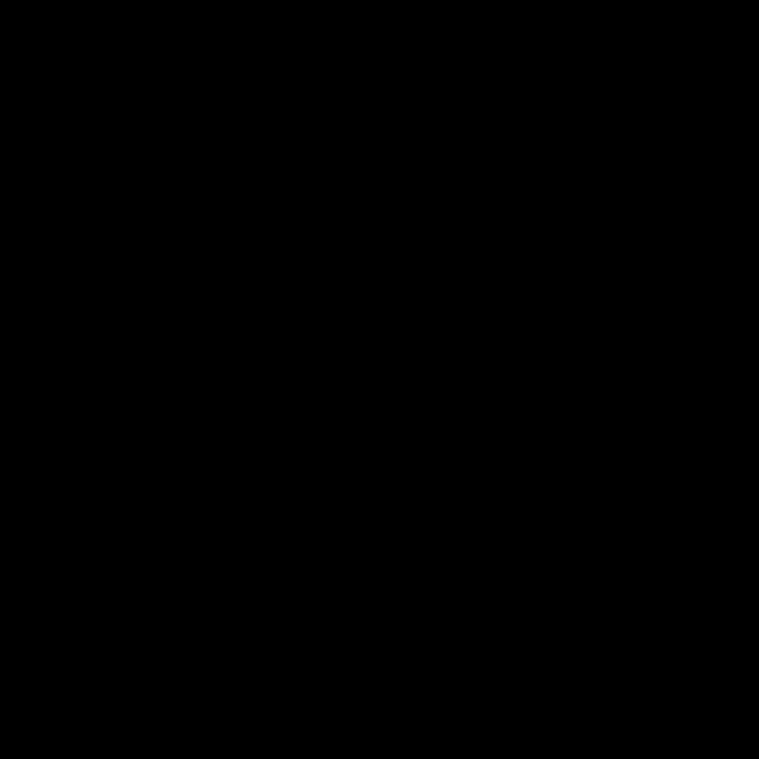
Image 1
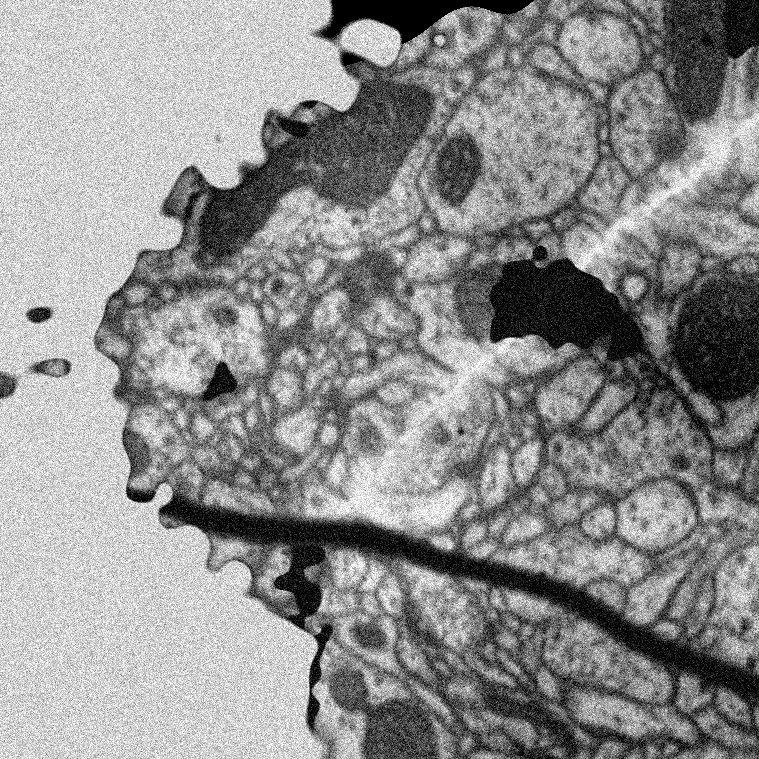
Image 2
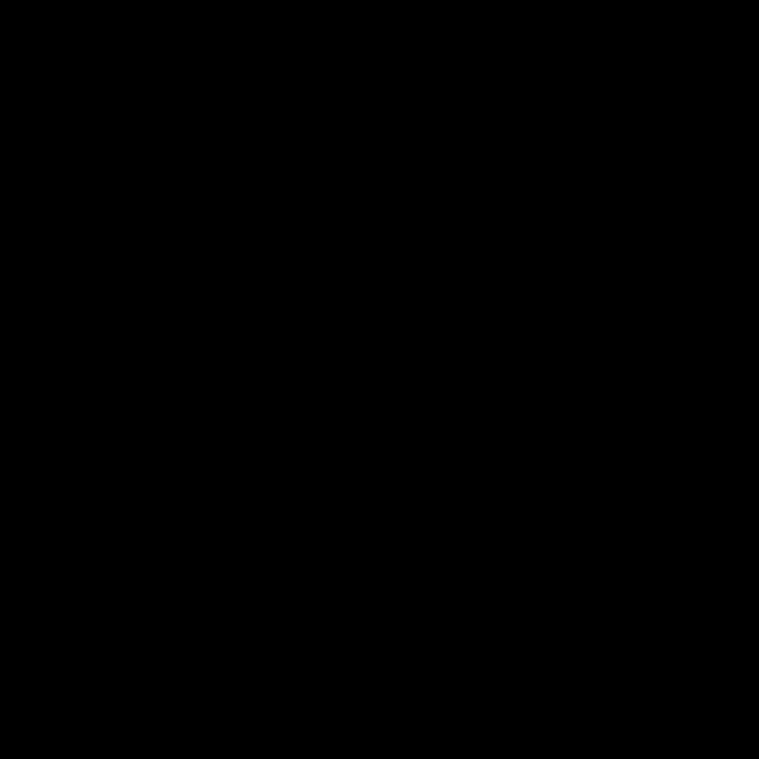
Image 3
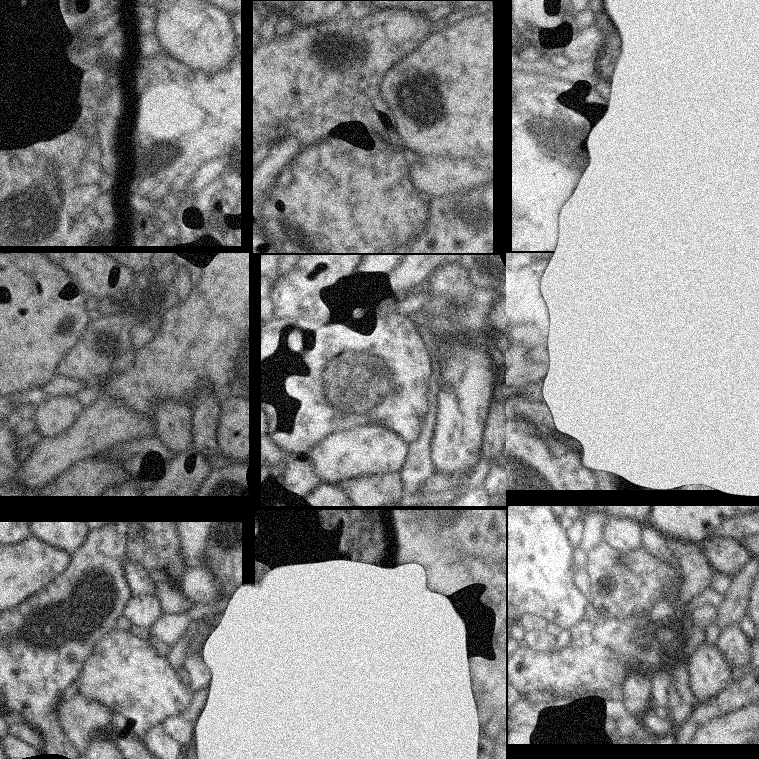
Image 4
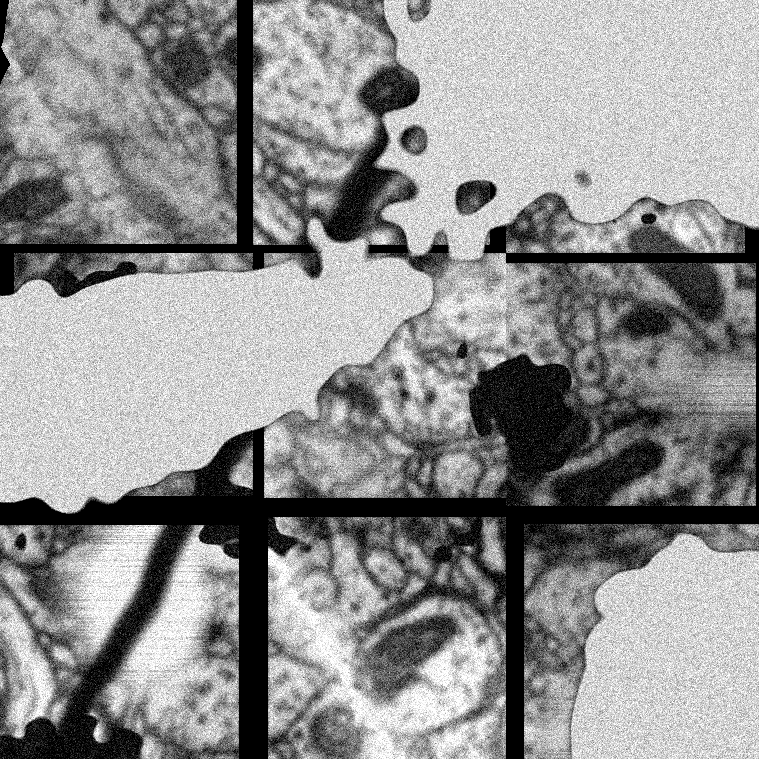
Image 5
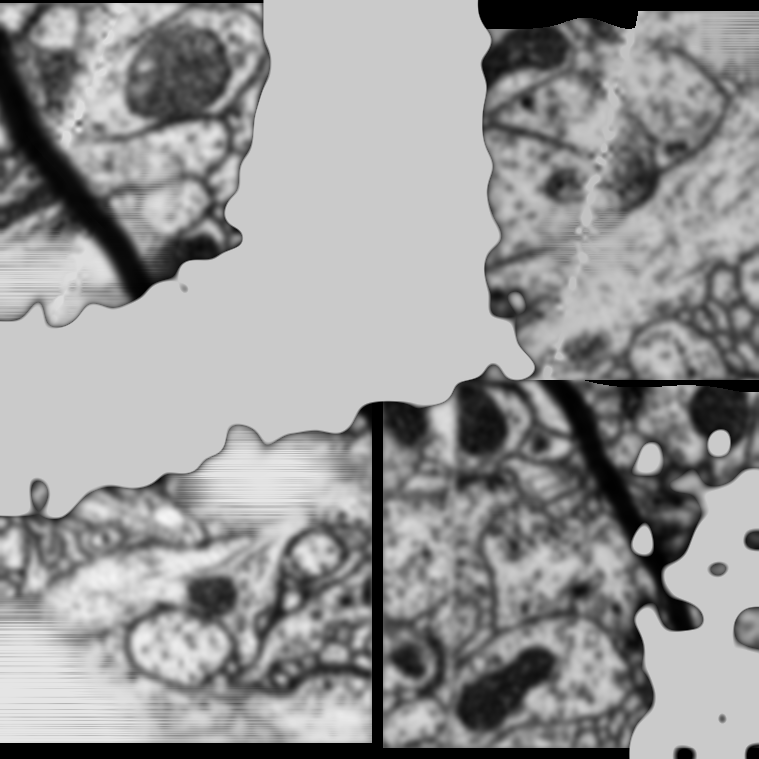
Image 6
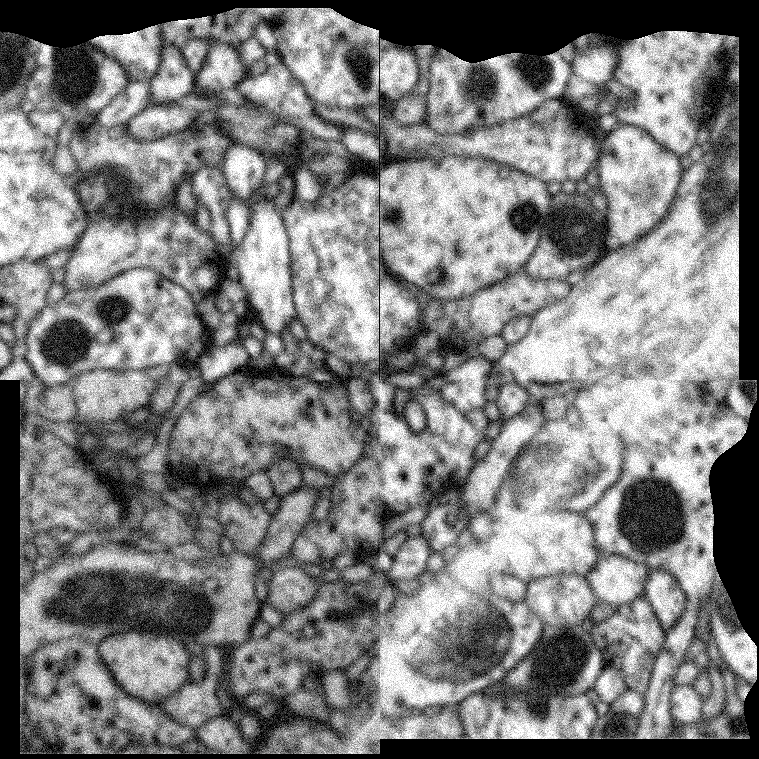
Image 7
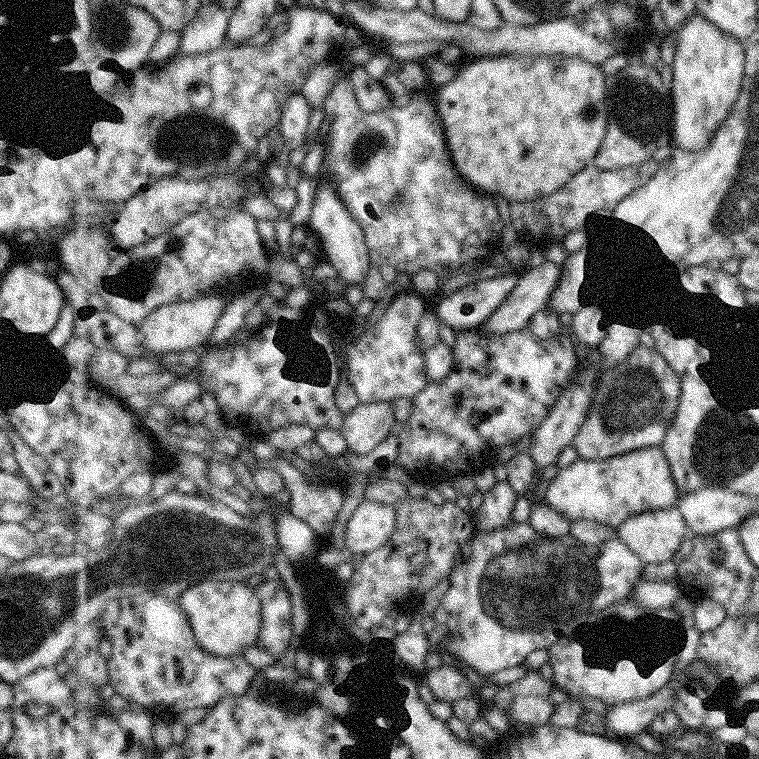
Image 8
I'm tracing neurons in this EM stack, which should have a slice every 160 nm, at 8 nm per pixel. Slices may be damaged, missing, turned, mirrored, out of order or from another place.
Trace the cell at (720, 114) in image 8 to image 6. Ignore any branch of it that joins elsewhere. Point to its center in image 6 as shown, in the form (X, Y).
(679, 103)

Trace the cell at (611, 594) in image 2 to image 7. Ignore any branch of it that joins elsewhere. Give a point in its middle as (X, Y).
(560, 602)

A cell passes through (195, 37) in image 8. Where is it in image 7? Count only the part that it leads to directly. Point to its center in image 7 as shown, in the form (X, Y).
(176, 82)

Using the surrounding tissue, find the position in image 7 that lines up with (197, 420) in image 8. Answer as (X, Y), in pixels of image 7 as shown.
(142, 475)

